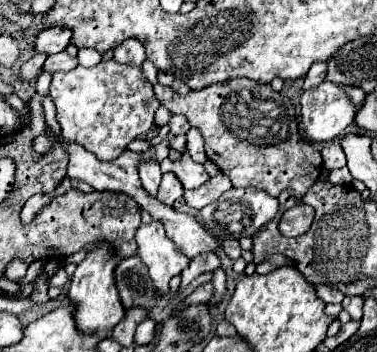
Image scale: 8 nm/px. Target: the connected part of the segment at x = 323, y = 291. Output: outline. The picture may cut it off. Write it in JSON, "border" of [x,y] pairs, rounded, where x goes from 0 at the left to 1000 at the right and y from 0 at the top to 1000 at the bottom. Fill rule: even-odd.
{"border":[[[836,810],[836,827],[851,844],[851,855],[862,855],[862,861],[905,861],[915,844],[899,821],[883,821],[873,810]]]}

